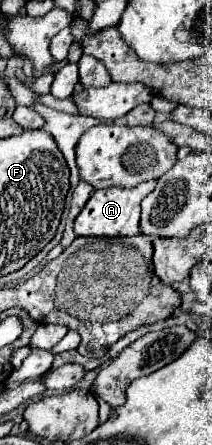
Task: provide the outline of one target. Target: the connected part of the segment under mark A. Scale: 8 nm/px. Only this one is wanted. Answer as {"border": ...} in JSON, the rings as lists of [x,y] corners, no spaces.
{"border":[[[143,182],[135,188],[107,188],[95,190],[85,208],[77,214],[73,228],[77,236],[133,236],[139,234],[139,214],[141,214],[141,200],[155,188],[155,182]]]}

